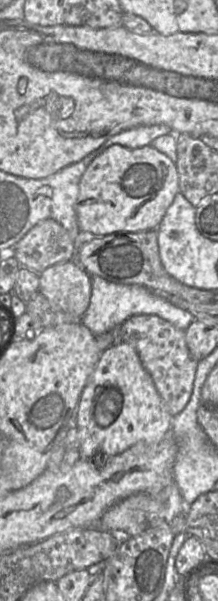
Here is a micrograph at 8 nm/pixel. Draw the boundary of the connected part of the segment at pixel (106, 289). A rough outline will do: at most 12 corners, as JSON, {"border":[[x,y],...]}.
{"border":[[91,276],[81,322],[94,335],[157,315],[182,330],[195,320],[143,286]]}

